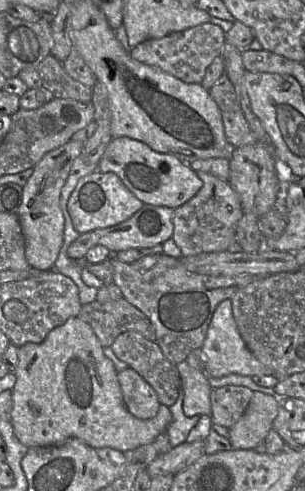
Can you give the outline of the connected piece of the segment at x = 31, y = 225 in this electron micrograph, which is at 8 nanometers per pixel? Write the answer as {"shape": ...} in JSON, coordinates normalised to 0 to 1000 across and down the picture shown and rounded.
{"shape":[[[230,287],[144,316],[108,342],[108,352],[72,381],[75,403],[59,446],[82,485],[82,523],[98,540],[131,552],[177,550],[210,495],[213,448],[197,424],[197,399],[243,326],[275,303],[275,291]]]}

